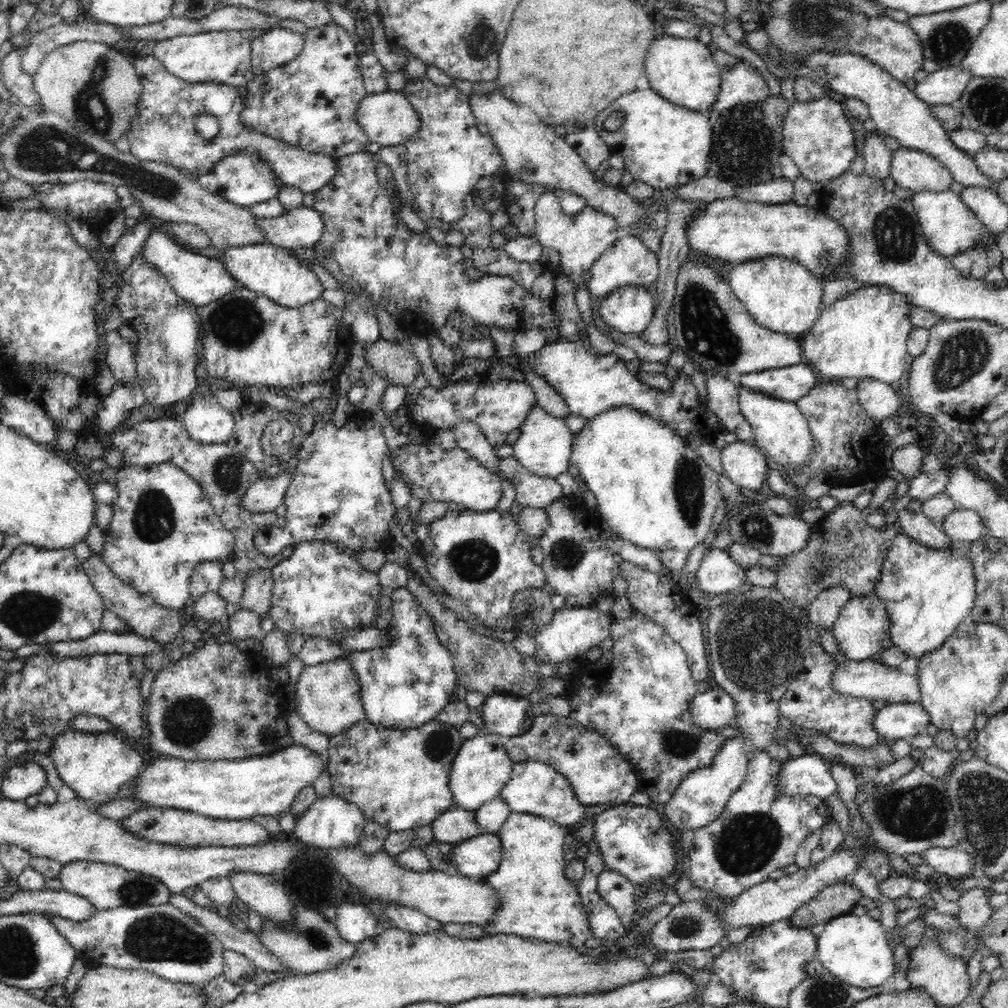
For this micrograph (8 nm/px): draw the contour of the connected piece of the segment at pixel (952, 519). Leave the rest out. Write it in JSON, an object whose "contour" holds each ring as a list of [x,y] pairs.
{"contour":[[[956,509],[939,524],[953,542],[971,544],[986,535],[984,523],[974,509]]]}

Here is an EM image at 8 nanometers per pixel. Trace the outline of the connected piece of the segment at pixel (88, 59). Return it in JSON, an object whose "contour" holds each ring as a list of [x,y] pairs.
{"contour":[[[78,41],[65,44],[49,52],[40,63],[33,76],[33,85],[41,96],[42,108],[53,111],[70,121],[74,127],[88,134],[98,135],[104,140],[115,143],[136,118],[139,108],[139,96],[143,93],[143,86],[139,74],[134,68],[134,58],[113,46],[98,42]]]}

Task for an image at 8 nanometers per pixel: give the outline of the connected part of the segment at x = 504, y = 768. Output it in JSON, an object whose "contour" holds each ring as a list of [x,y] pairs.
{"contour":[[[480,732],[477,736],[464,740],[449,774],[450,791],[456,806],[475,811],[486,802],[500,797],[504,786],[510,782],[513,769],[512,759],[503,744],[502,737],[487,732]]]}

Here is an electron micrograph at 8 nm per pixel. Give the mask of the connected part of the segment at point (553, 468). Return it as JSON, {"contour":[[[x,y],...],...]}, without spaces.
{"contour":[[[536,403],[519,428],[521,433],[513,445],[513,460],[518,460],[528,472],[538,476],[556,479],[559,474],[567,472],[571,465],[574,433],[564,419],[550,415]]]}

